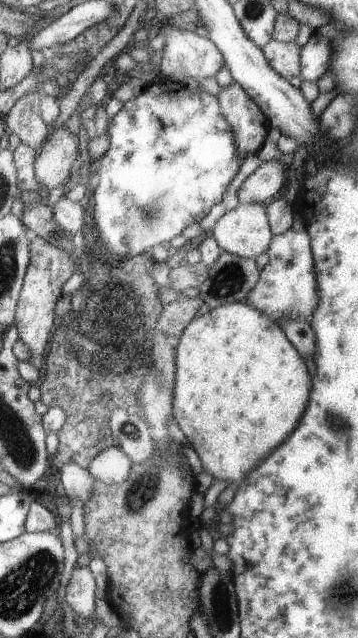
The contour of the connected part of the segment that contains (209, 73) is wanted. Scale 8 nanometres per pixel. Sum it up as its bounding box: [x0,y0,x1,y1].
[153,18,224,83]

